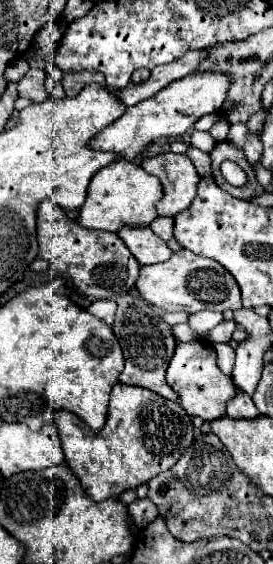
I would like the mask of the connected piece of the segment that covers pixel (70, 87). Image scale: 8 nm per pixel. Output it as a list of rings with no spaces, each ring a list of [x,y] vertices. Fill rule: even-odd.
[[[69,72],[63,76],[63,88],[67,96],[75,96],[81,92],[81,88],[85,88],[87,84],[105,84],[105,76],[101,76],[101,72]]]

